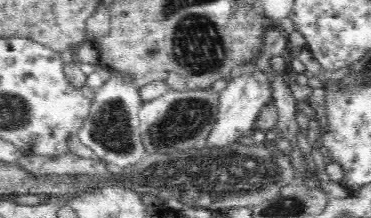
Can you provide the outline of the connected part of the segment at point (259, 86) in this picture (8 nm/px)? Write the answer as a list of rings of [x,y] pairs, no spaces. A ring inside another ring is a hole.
[[[259,67],[252,76],[230,78],[227,87],[220,91],[217,123],[207,136],[205,145],[212,149],[223,149],[238,143],[241,137],[252,135],[257,117],[271,100],[272,82]]]

